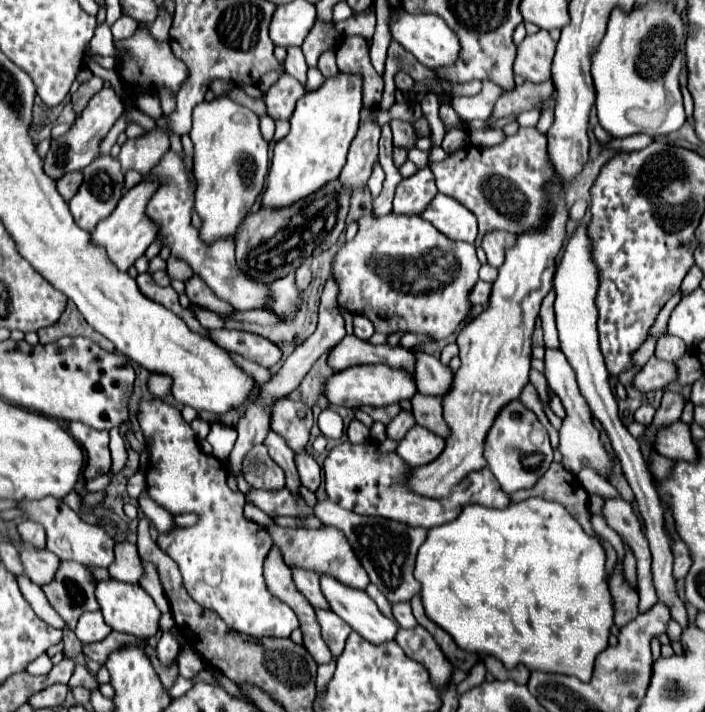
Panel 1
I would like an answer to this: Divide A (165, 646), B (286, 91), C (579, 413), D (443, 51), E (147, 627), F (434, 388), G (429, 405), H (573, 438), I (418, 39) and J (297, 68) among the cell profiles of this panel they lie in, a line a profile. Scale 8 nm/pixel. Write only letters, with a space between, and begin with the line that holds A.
A
B
C H
D I
E
F
G
J

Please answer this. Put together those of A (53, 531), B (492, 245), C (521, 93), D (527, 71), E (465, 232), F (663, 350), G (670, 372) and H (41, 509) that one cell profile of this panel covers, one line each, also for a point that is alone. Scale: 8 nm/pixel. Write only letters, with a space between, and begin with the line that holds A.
A H
B
C
D
E
F
G

